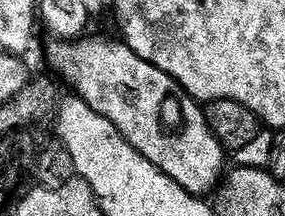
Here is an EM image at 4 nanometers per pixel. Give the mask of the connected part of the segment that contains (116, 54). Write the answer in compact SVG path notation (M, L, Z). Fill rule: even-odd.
M98 37L92 38L91 41L86 40L71 40L69 43L57 39L50 41L46 57L50 60L51 67L59 73L57 76L63 82L66 80L74 88L73 92L81 97L84 103L88 103L92 111L111 121L118 128L118 134L164 175L168 175L192 195L213 194L224 177L224 169L221 169L224 150L204 124L203 106L175 85L167 73L137 57L121 40L101 41Z

